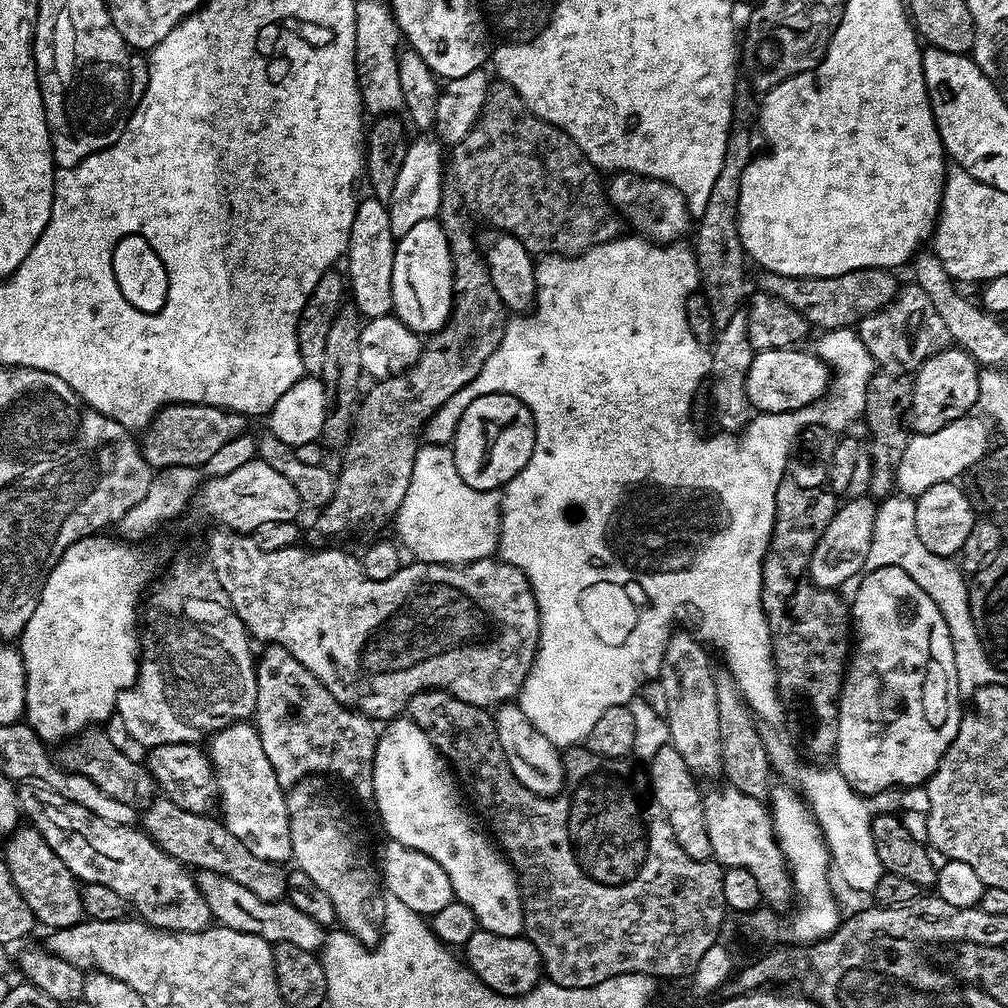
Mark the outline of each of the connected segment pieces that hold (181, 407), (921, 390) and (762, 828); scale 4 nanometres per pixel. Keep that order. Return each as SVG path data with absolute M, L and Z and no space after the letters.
M167 404L158 415L152 420L152 423L142 432L142 451L146 462L153 470L159 470L161 468L169 468L170 466L190 466L191 468L197 466L207 465L207 460L212 460L224 447L227 446L231 440L236 440L244 432L244 424L246 424L245 417L241 416L239 412L231 412L225 408L215 408L214 406L206 406L205 404Z
M949 346L938 354L926 358L926 362L915 369L911 377L911 431L934 434L934 430L942 430L942 426L950 426L950 422L969 415L977 407L980 398L978 394L980 374L981 369L976 361L963 348Z
M731 786L716 788L712 793L704 796L704 817L706 828L710 834L713 857L724 868L745 868L754 874L758 886L764 895L763 903L776 910L784 910L788 903L793 903L794 889L792 887L792 873L784 859L780 843L776 841L776 831L772 825L772 813L766 807L765 801L750 798L750 794L742 794L742 790Z

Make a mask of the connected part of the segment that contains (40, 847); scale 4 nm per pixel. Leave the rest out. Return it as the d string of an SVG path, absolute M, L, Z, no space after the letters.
M35 826L24 827L17 827L2 844L4 848L2 862L8 867L12 885L18 890L18 894L22 894L26 906L30 906L37 921L41 925L45 924L45 929L68 929L81 923L85 917L81 885L66 866L66 862L62 862L58 854L49 850L46 838L42 838L39 830Z

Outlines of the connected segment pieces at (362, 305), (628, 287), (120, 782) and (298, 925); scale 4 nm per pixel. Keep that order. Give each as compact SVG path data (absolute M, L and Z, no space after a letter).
M375 198L367 199L361 199L357 203L354 226L350 226L350 242L346 253L346 284L350 289L350 300L356 305L360 316L371 318L387 316L392 312L392 279L397 240L390 232L392 214L389 205Z
M624 234L615 240L611 240L608 244L596 244L589 250L589 252L582 253L581 256L558 256L555 254L548 254L543 257L536 265L536 302L533 316L529 314L516 314L509 319L508 323L504 325L504 333L502 334L502 342L498 342L498 350L494 350L494 354L490 354L490 358L486 358L486 366L482 366L482 370L476 375L472 381L466 386L462 386L462 390L458 390L458 394L451 396L444 405L438 409L428 420L428 424L424 427L422 433L423 439L428 442L444 442L453 435L454 425L457 420L462 418L462 414L466 410L466 406L470 406L472 397L479 396L482 392L501 392L502 394L510 394L514 398L518 398L523 402L536 423L536 441L534 442L534 450L530 454L530 462L526 466L522 466L522 470L514 477L510 483L504 485L502 495L500 497L500 538L498 541L498 556L504 563L514 566L518 570L522 570L522 574L530 582L532 593L536 599L536 605L540 611L540 644L536 647L536 657L532 663L532 669L526 674L523 686L520 687L520 695L518 703L522 714L526 714L526 718L530 718L530 722L534 726L534 730L538 730L538 734L542 734L545 738L550 738L550 742L556 745L561 750L567 750L583 745L588 739L590 730L594 730L594 725L597 724L598 718L602 718L605 710L610 710L610 706L622 706L632 702L632 699L637 699L638 693L643 689L644 685L655 681L660 675L660 667L662 666L662 658L664 651L668 645L668 639L672 637L674 625L672 620L681 620L681 625L687 626L694 630L695 635L699 637L705 645L713 646L722 655L728 659L727 671L730 673L732 681L740 688L740 693L744 696L744 702L752 709L753 715L758 717L761 721L764 720L768 726L780 726L786 720L786 709L784 701L780 699L780 689L776 686L776 662L772 650L772 630L764 613L762 606L762 570L764 569L764 556L768 553L768 543L772 540L772 527L774 526L774 518L776 517L776 495L778 494L778 486L782 482L784 472L788 468L788 462L792 454L792 447L796 445L796 440L800 437L800 431L808 427L810 424L821 424L823 428L828 428L833 434L843 433L852 424L852 420L859 421L864 415L864 407L866 406L866 390L870 386L872 377L874 375L874 361L872 355L866 350L866 346L860 340L859 331L852 328L834 328L831 330L824 330L819 333L820 336L816 340L816 348L814 347L815 355L819 356L825 364L828 365L831 372L830 390L825 392L821 400L816 403L806 406L797 412L783 412L782 414L756 414L751 417L747 428L743 429L742 435L736 434L719 434L720 436L712 436L709 440L703 440L701 433L695 428L692 422L692 402L696 393L703 387L703 380L711 375L712 371L712 356L711 351L702 343L698 342L694 334L690 334L690 322L686 322L686 302L689 296L693 295L700 288L700 271L696 265L696 254L691 247L687 248L687 243L672 242L665 246L660 242L653 242L644 239L639 234Z
M93 726L85 728L80 735L71 737L61 747L65 748L61 750L60 756L58 752L59 764L68 772L77 772L90 778L90 782L94 782L98 790L106 790L106 794L118 798L118 802L140 806L151 801L154 796L154 781L147 767L143 763L135 764L126 753L120 752L119 746L106 733L100 731L104 730Z
M197 871L194 879L196 885L200 887L201 894L206 898L212 911L212 919L217 925L230 930L242 930L246 934L254 934L271 945L290 942L293 946L302 946L302 950L311 952L323 948L325 925L319 924L314 918L309 918L307 914L302 914L302 910L288 903L287 899L263 900L246 886L214 872Z

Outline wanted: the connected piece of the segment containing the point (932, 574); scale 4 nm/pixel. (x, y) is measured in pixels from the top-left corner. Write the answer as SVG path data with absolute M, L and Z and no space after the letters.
M893 494L879 501L874 520L874 538L870 542L870 552L866 554L864 572L873 572L875 568L906 570L906 574L910 574L910 578L914 578L914 582L918 582L918 586L930 594L934 606L938 606L946 622L946 630L950 630L950 642L954 646L954 674L958 678L961 697L971 698L982 686L1005 683L1005 673L992 665L982 646L982 638L978 638L978 630L974 630L968 597L970 584L965 573L955 559L926 550L922 538L918 538L915 499Z

